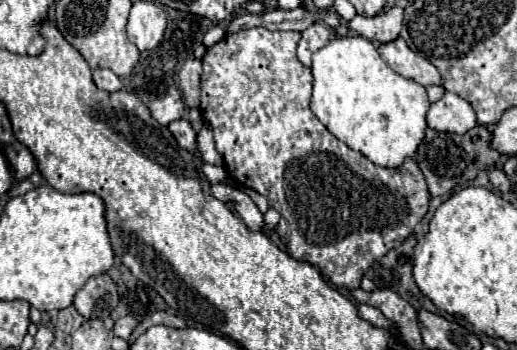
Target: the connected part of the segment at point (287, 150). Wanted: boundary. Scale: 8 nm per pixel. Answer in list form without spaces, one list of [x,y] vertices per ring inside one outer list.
[[[252,27],[252,29],[242,29],[234,35],[224,37],[222,41],[218,41],[214,47],[210,47],[202,59],[202,95],[200,95],[200,111],[204,121],[208,121],[208,127],[214,131],[214,141],[216,141],[216,149],[224,159],[224,165],[228,169],[230,175],[234,175],[238,179],[240,185],[250,187],[254,191],[258,191],[260,195],[264,195],[270,203],[272,209],[276,209],[280,213],[280,223],[276,225],[276,233],[280,237],[280,241],[284,243],[284,247],[288,249],[288,253],[298,259],[298,261],[306,261],[314,267],[320,267],[320,273],[324,279],[328,279],[330,283],[338,285],[338,287],[348,287],[348,289],[356,289],[360,287],[360,281],[366,273],[366,269],[380,257],[384,257],[390,249],[396,249],[404,243],[404,239],[412,233],[412,229],[422,221],[422,217],[428,211],[428,201],[430,201],[430,193],[426,189],[426,181],[424,175],[418,167],[418,163],[414,159],[406,159],[400,167],[396,169],[388,169],[388,167],[380,167],[374,165],[368,157],[364,157],[362,153],[350,149],[346,143],[338,141],[318,119],[316,115],[310,111],[310,93],[312,93],[312,73],[308,67],[304,67],[298,57],[296,57],[296,47],[300,41],[300,33],[298,31],[268,31],[266,27]]]

